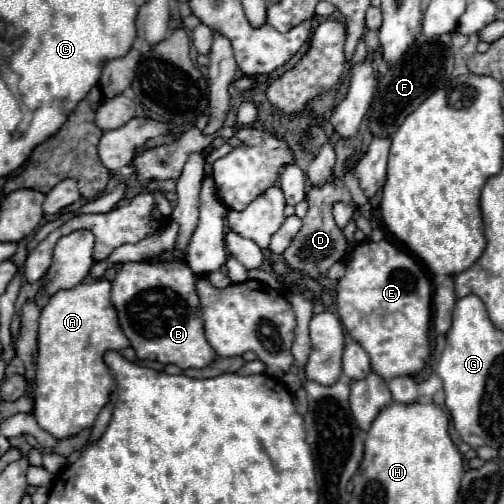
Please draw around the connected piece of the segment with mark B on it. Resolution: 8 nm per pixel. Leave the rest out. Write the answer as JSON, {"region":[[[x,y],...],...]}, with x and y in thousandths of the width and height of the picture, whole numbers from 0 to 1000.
{"region":[[[367,516],[252,520],[224,556],[220,595],[232,611],[240,651],[280,714],[312,714],[367,730],[407,730],[427,714],[395,623],[395,591],[387,567],[395,548],[371,532]]]}

